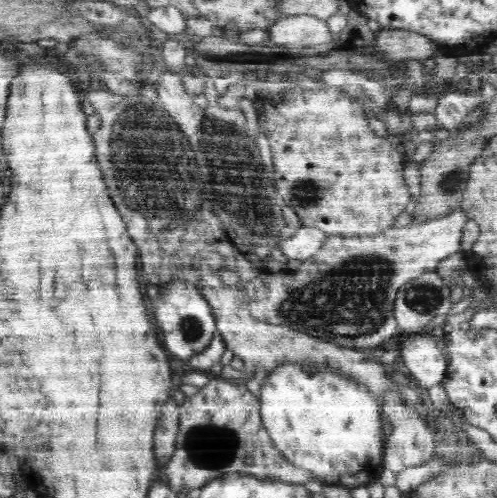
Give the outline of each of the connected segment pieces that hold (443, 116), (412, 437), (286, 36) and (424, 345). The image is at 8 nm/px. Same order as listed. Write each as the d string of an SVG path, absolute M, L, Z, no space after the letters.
M456 89L444 92L436 106L435 117L438 128L446 128L449 131L461 129L466 116L470 115L478 104L480 100L474 95L468 96Z
M386 391L383 394L383 414L392 425L391 435L385 438L385 452L383 463L392 472L402 472L409 466L418 466L428 462L435 456L434 429L428 423L426 417L416 413L412 407L408 407L400 395L400 391Z
M308 14L280 16L279 19L267 29L268 42L271 46L296 45L318 46L330 43L332 32L324 19Z
M425 331L410 333L408 339L402 342L399 355L404 362L404 366L408 368L410 376L412 376L412 384L425 394L432 386L441 384L442 379L446 376L448 362L440 352L435 336L427 334Z

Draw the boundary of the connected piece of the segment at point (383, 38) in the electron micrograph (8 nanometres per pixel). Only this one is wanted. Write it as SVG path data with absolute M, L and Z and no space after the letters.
M380 29L376 37L377 52L387 62L395 65L407 60L423 61L442 52L442 48L430 37L402 29Z

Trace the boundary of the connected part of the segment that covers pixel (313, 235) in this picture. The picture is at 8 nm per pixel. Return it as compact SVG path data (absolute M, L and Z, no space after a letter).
M302 225L292 237L280 242L280 249L288 260L304 260L314 256L326 241L327 234L324 231Z

